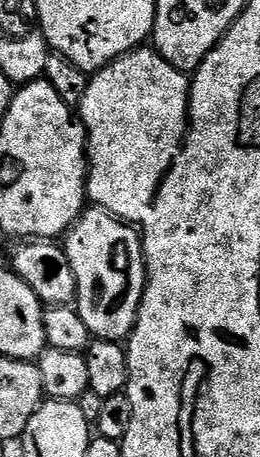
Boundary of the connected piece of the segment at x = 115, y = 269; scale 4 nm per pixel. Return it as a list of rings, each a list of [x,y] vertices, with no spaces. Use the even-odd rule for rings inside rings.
[[[91,206],[83,210],[78,222],[70,228],[64,246],[72,273],[76,273],[76,310],[91,336],[113,343],[129,340],[146,292],[146,258],[142,255],[141,234],[131,224],[109,215],[103,207]]]

